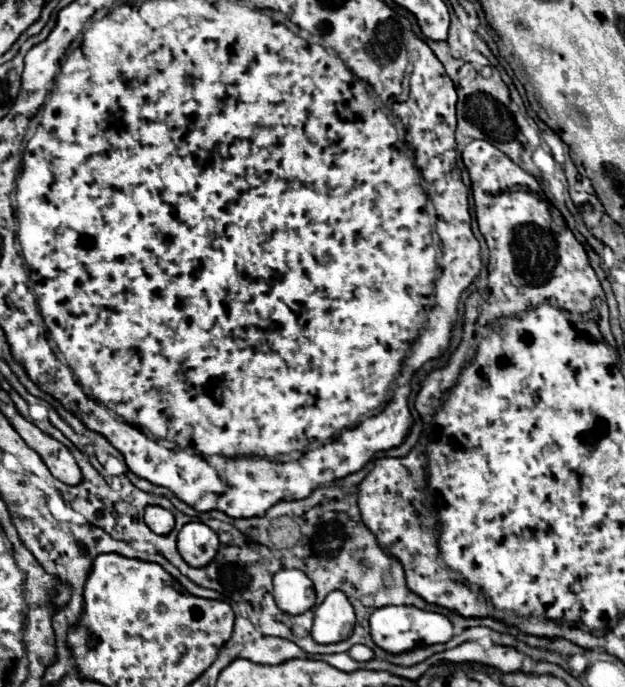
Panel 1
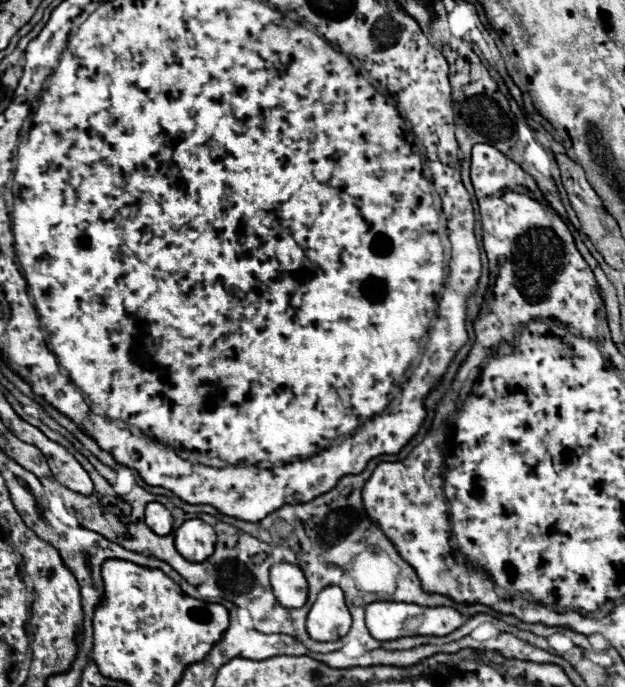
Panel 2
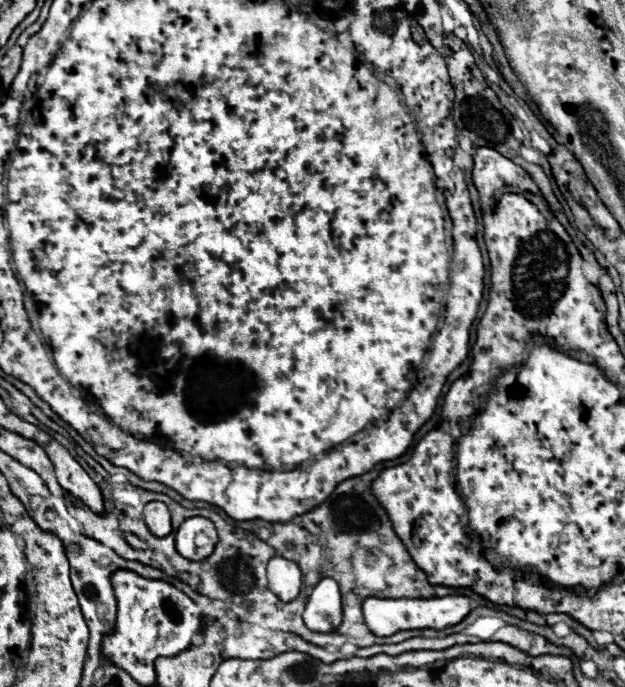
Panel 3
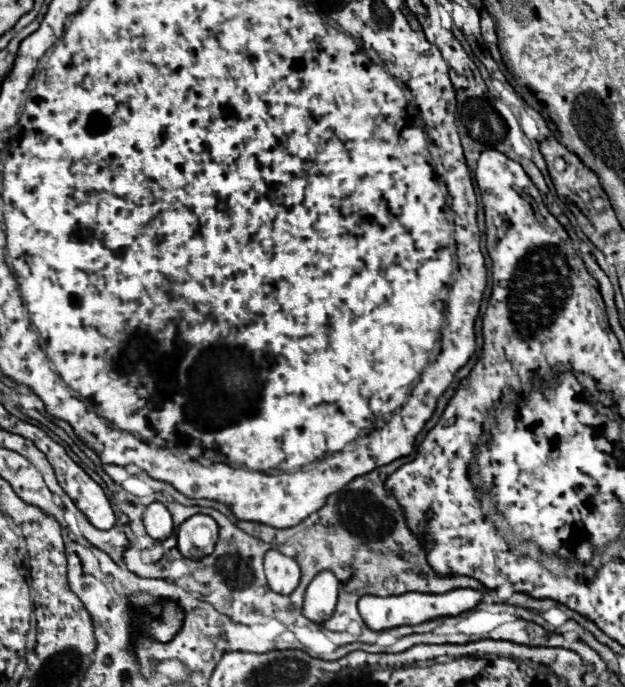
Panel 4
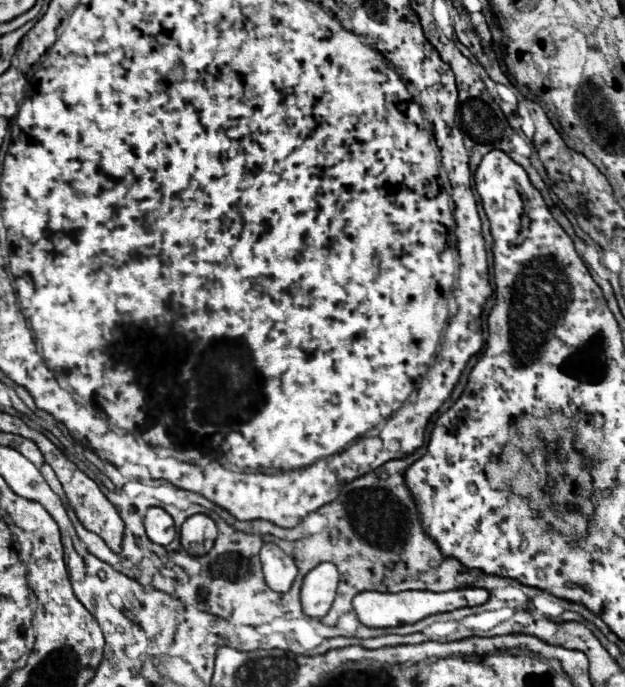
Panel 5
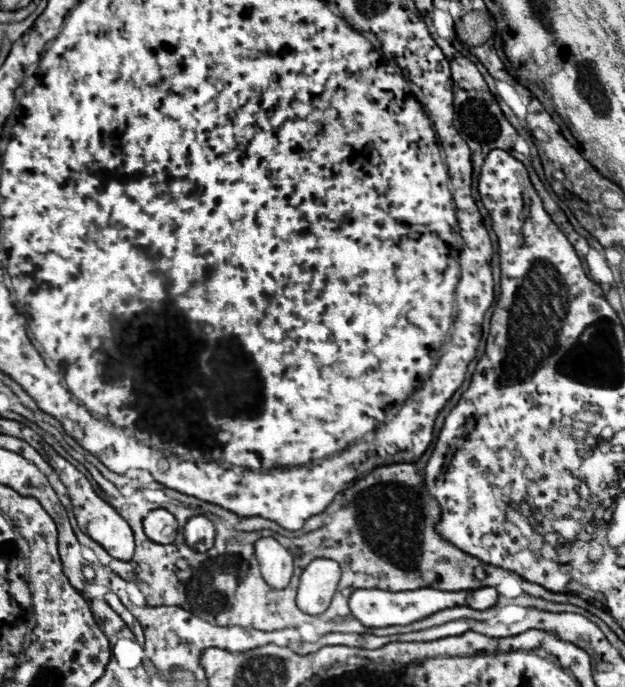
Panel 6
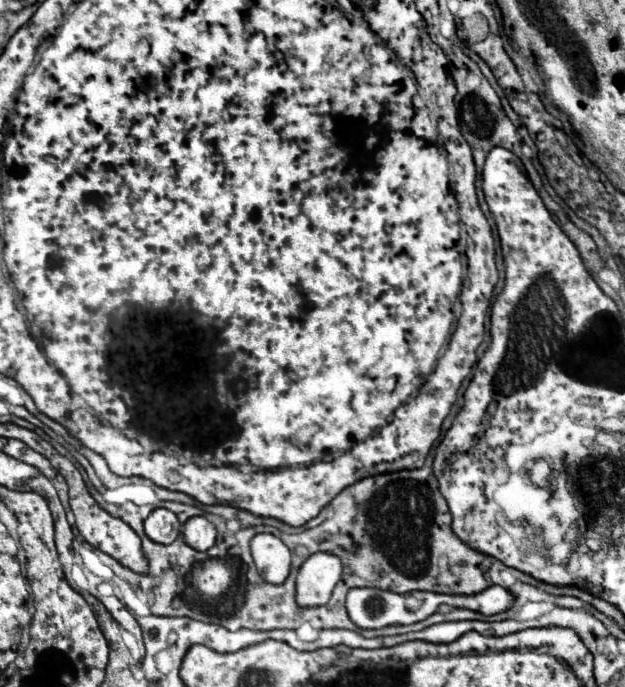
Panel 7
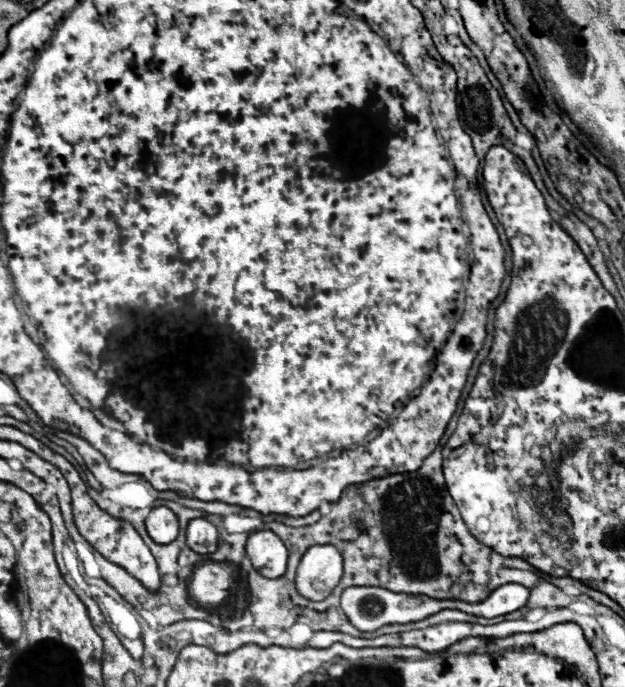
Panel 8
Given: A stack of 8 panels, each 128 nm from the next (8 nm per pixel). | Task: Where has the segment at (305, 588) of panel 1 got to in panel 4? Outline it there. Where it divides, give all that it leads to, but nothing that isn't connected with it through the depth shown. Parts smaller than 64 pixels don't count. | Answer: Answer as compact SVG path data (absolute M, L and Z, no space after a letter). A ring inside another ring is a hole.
M278 550L266 552L264 570L268 586L278 594L292 594L300 584L300 566L296 564L294 558L288 558Z

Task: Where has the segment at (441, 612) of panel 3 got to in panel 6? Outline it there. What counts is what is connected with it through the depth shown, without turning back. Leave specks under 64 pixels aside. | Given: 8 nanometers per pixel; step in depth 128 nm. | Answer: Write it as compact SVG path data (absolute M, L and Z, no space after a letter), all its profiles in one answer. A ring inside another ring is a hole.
M418 588L408 592L386 592L386 590L354 590L350 596L350 610L356 620L368 628L394 626L394 624L412 624L434 612L452 606L470 606L476 610L486 610L498 600L496 588L478 588L474 592L442 592L436 588Z

